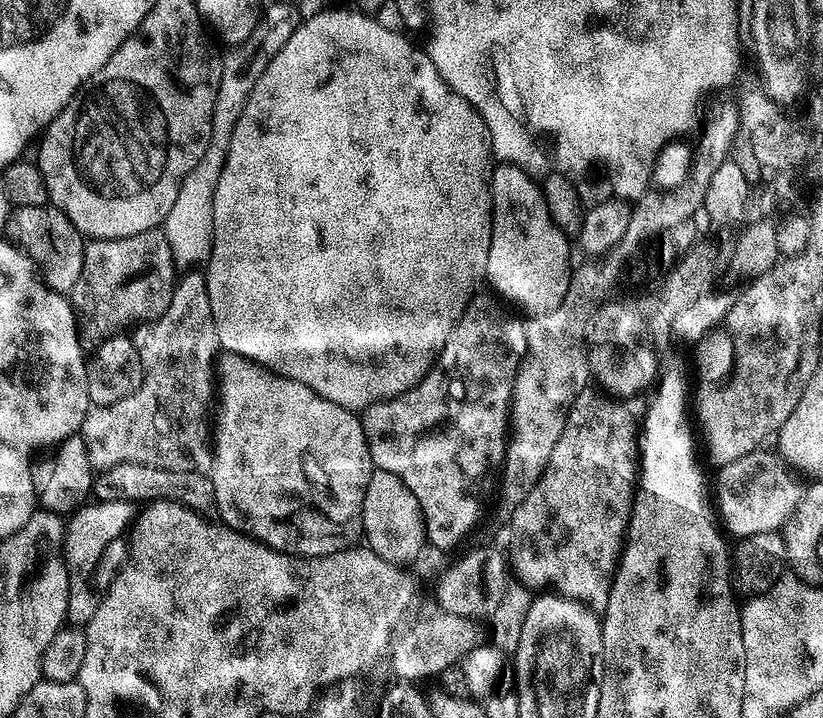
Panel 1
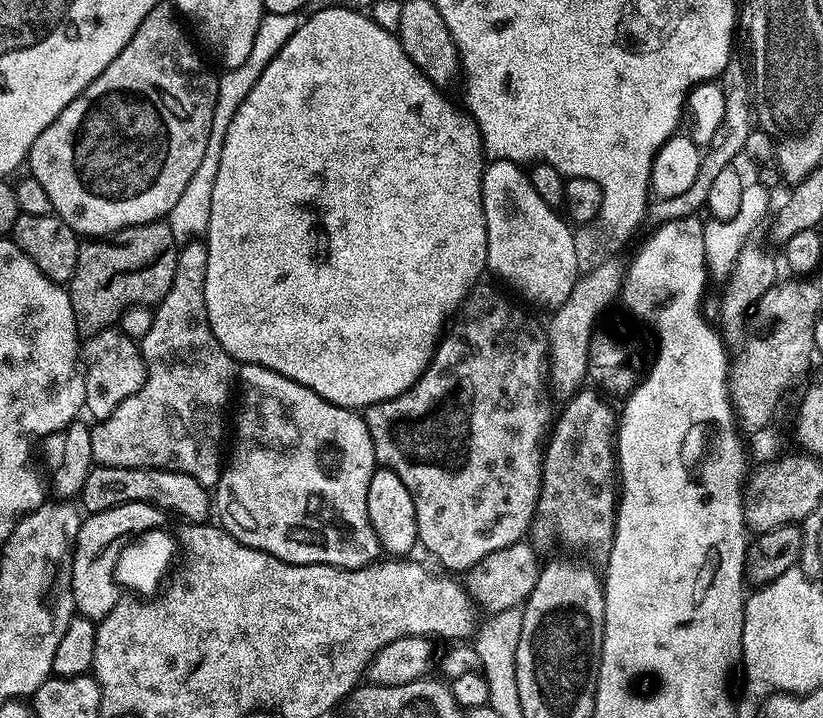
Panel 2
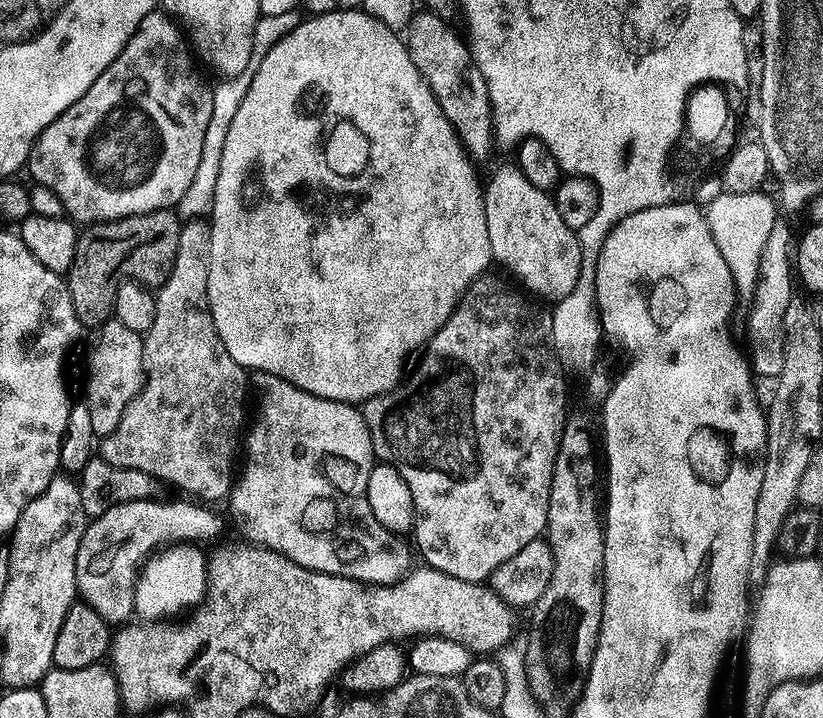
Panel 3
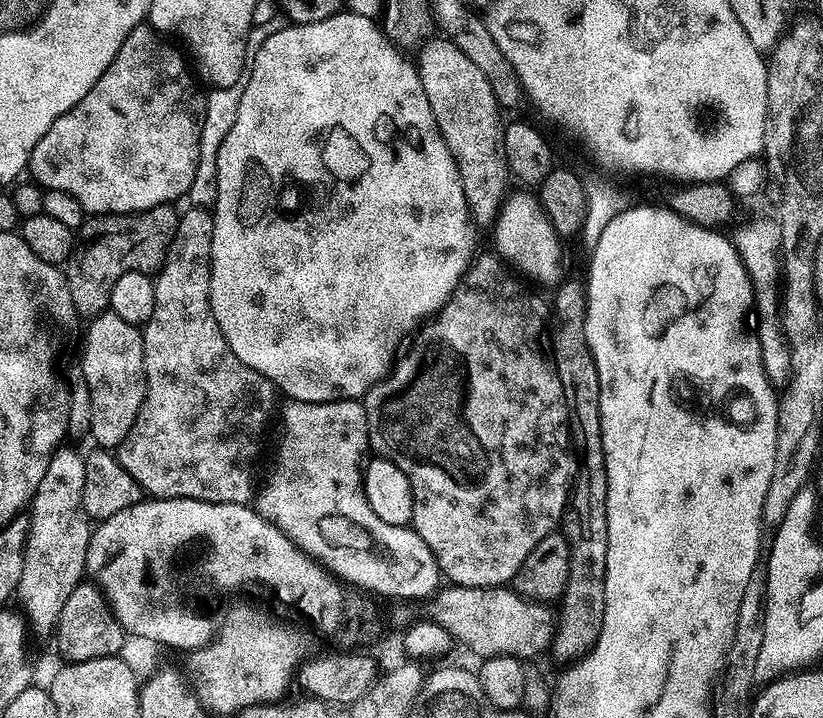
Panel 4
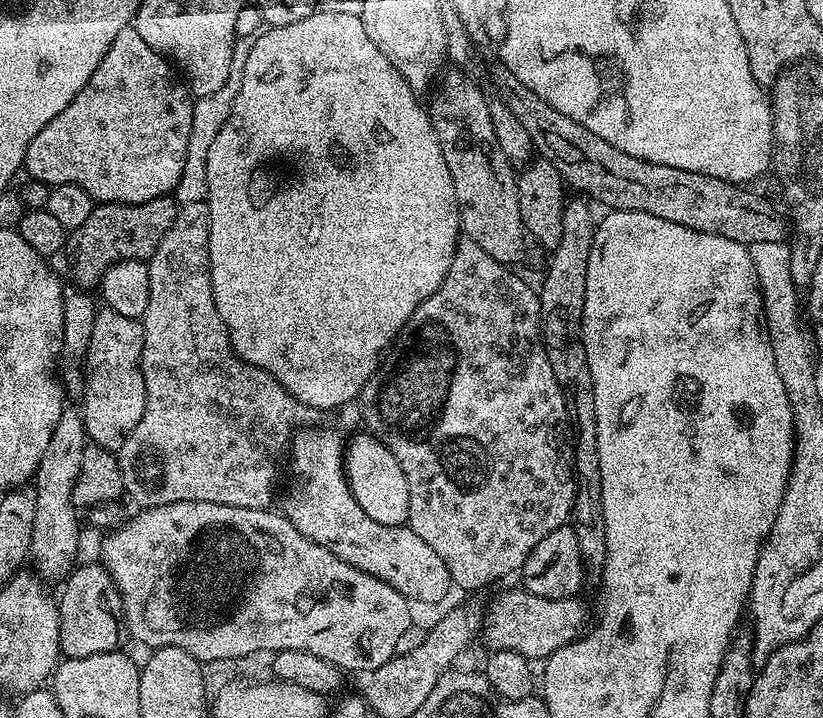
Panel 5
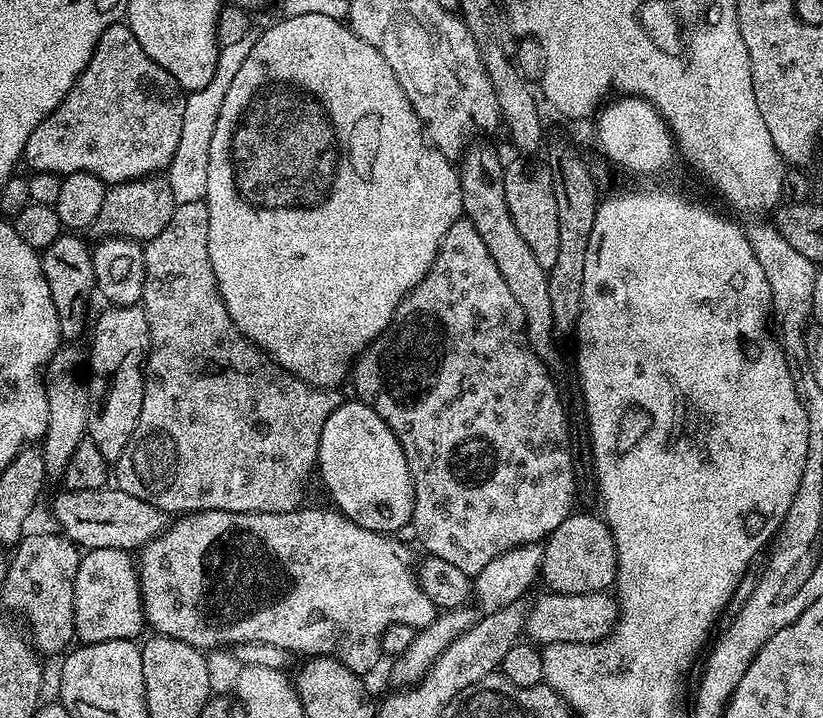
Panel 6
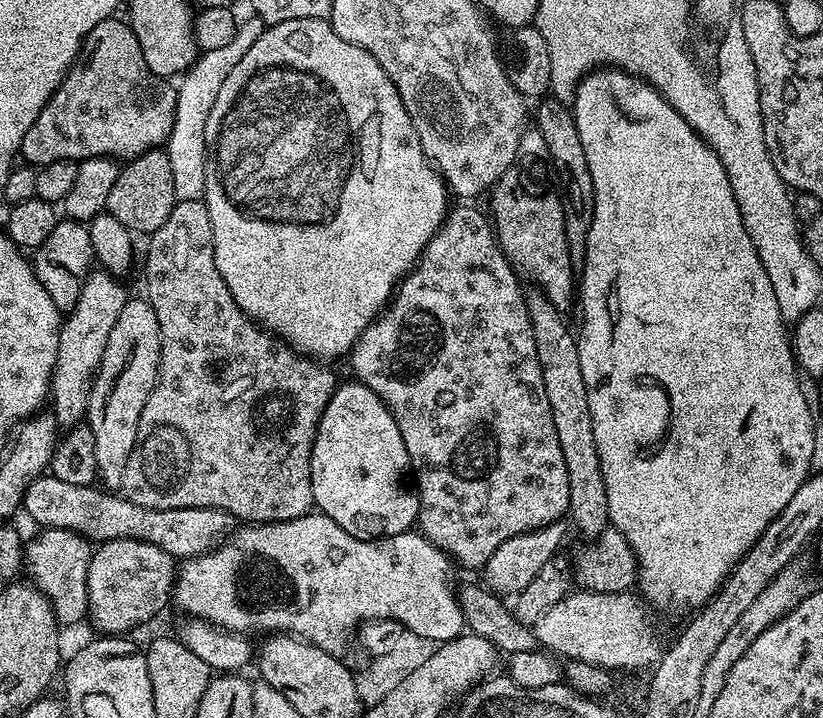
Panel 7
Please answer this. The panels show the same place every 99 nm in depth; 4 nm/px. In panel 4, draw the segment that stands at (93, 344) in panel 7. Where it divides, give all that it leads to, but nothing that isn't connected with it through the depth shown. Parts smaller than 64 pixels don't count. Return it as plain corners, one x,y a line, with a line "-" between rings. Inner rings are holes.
61,446
53,452
46,474
42,474
42,482
38,482
38,490
32,495
22,578
14,596
17,601
20,599
19,607
27,627
31,631
33,628
40,636
53,635
66,598
70,598
74,586
81,584
86,576
84,563
93,525
82,506
84,479
84,456
72,448

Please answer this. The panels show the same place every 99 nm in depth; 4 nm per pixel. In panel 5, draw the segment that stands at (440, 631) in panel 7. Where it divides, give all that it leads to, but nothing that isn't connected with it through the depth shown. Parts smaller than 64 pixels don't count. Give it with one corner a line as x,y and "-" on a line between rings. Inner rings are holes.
174,502
137,513
105,535
99,559
120,592
127,635
149,644
149,649
181,648
204,666
215,660
240,660
255,652
294,650
318,654
348,674
367,674
396,655
398,638
414,624
409,600
394,586
350,566
302,534
279,511

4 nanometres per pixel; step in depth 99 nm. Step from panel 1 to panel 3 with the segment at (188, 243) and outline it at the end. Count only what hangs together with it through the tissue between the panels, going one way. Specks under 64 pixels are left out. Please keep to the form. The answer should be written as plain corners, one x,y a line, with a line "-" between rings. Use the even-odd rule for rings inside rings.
261,16
254,30
254,46
250,50
252,64
247,64
241,72
221,79
212,89
214,107
210,110
210,122
206,125
206,139
202,141
202,159
198,161
198,170
190,182
186,194
182,194
178,212
184,220
199,220
207,217
214,206
214,190
218,190
218,169
222,167
222,146
226,146
226,134
230,131
230,122
234,122
234,113
242,106
242,98
246,98
246,90
250,90
250,82
254,82
254,74
258,74
258,66
262,66
260,52
268,52
279,41
276,39
276,20
267,20

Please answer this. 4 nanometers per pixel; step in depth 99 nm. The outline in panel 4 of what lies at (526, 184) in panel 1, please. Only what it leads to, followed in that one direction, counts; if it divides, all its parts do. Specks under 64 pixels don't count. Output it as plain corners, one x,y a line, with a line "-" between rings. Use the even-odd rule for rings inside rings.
520,190
507,197
496,215
496,248
501,260
507,262
521,277
529,276
540,284
556,286
565,279
562,237
554,230
550,218
544,213
539,199
531,191

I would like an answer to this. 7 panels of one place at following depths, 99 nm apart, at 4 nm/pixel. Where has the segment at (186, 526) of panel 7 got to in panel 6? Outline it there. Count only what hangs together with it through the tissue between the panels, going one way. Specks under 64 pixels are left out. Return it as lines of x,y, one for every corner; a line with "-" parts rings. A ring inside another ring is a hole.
105,486
98,490
60,490
56,501
52,504
52,516
57,520
59,531
67,536
73,544
81,549
89,548
122,548
139,550
154,538
158,538
169,528
169,513
158,506
150,506
150,502
142,502
142,498
134,498
134,494
126,494
118,486

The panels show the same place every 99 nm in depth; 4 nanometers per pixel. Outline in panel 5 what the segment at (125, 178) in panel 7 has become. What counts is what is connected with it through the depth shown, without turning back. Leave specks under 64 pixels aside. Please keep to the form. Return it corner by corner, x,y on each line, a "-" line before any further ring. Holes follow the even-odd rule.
171,195
159,196
141,204
97,203
86,223
71,232
66,245
67,255
72,255
72,276
76,279
73,281
85,290
92,290
115,263
151,260
154,250
158,250
158,242
162,242
166,230
170,230
174,222
177,207

